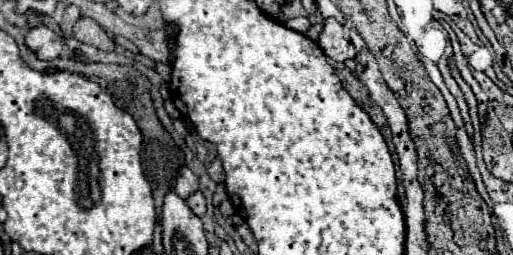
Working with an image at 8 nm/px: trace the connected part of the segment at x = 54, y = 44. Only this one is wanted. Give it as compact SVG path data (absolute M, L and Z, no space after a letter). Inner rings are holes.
M46 26L30 28L26 34L26 46L38 54L40 60L54 60L62 52L62 40Z

